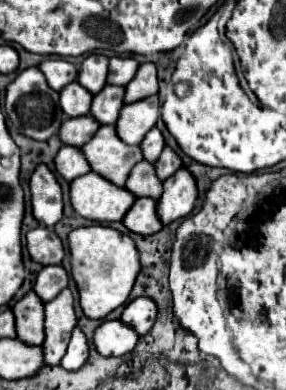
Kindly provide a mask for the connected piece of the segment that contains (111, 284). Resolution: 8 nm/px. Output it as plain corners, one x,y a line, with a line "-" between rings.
94,224
72,230
68,234
68,250
72,278
76,282
80,308
86,318
102,320
106,314
128,300
128,294
140,272
140,256
132,238
116,232
114,228

